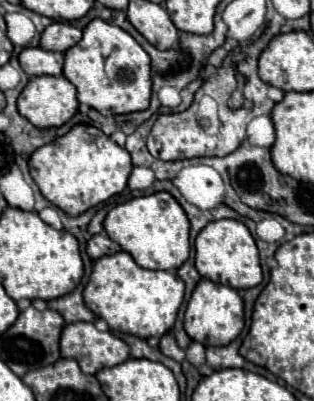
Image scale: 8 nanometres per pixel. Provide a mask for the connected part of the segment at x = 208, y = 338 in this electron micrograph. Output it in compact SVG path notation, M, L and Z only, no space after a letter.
M200 280L190 296L184 314L184 330L188 336L204 346L226 346L230 344L244 328L244 302L240 294L230 288L210 280Z

